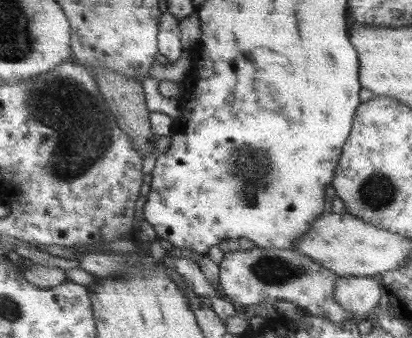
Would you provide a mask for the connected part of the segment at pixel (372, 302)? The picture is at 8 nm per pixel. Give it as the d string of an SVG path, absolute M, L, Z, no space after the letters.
M340 277L336 297L343 308L355 313L356 319L363 320L367 319L369 311L379 306L384 290L379 278Z

